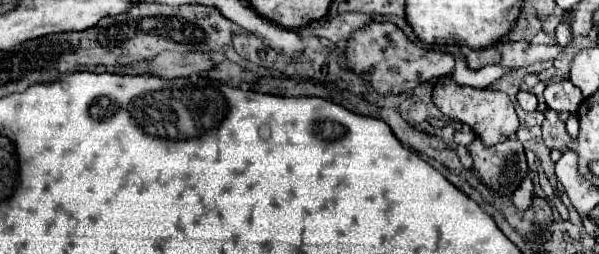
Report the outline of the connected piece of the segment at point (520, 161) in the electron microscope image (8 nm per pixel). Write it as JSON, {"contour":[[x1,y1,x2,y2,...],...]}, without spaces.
{"contour":[[476,138,468,146,468,152,480,180,496,194,510,196,528,174,524,148,516,138,508,138,494,146,484,146,482,140]]}

